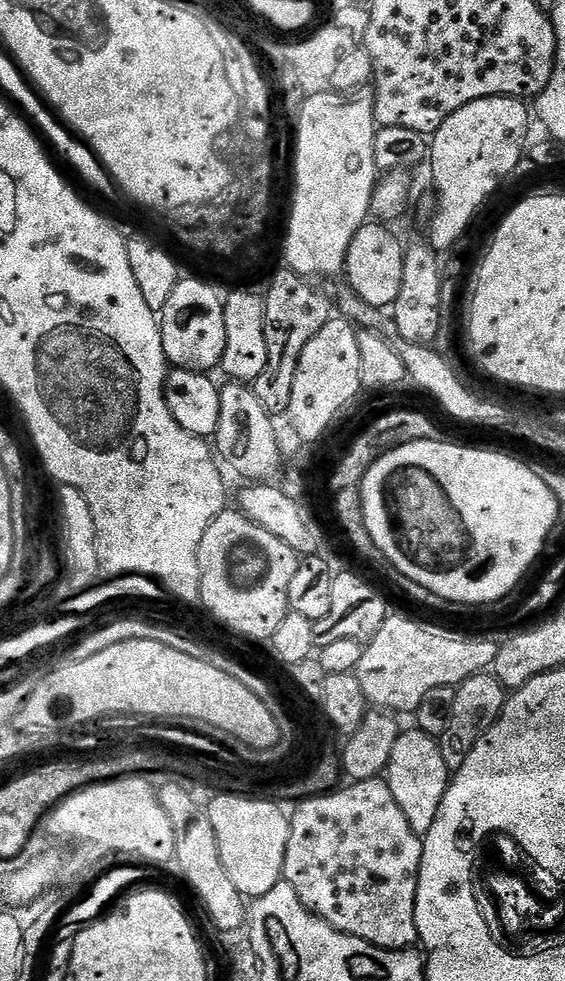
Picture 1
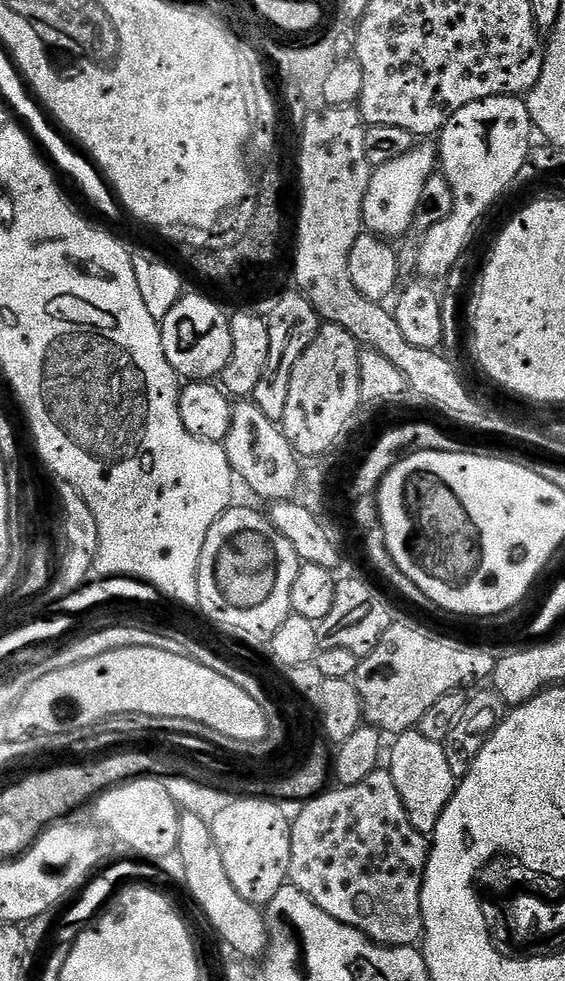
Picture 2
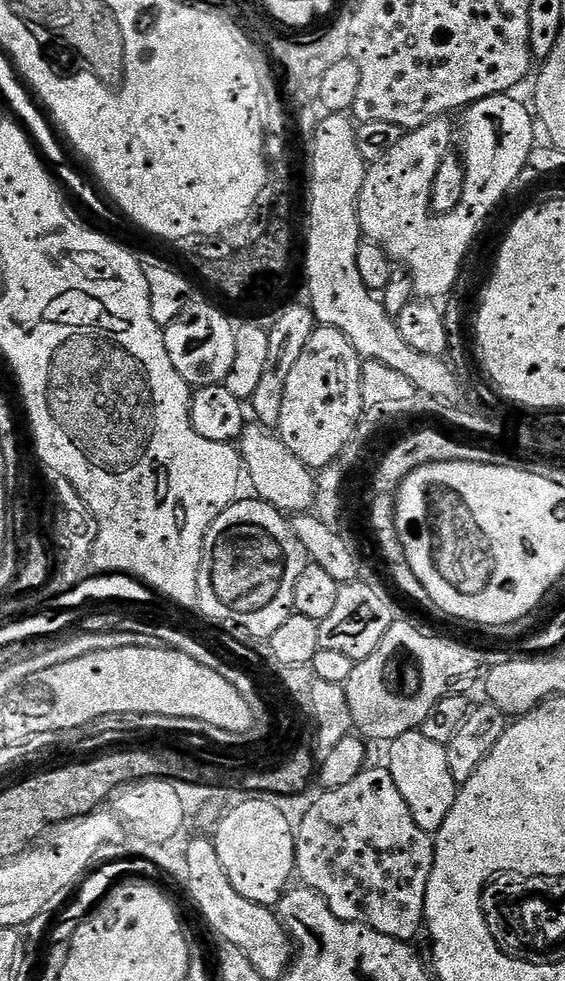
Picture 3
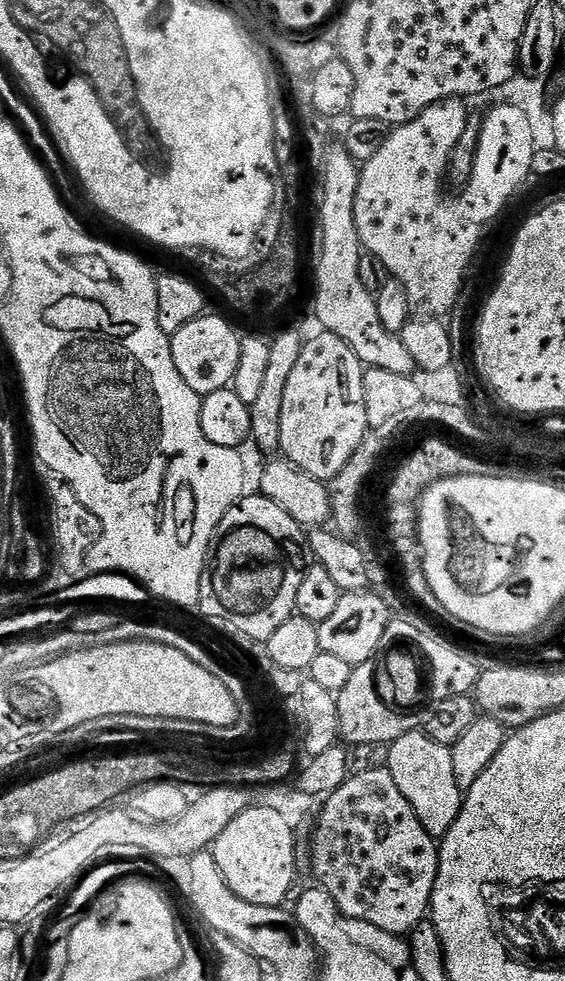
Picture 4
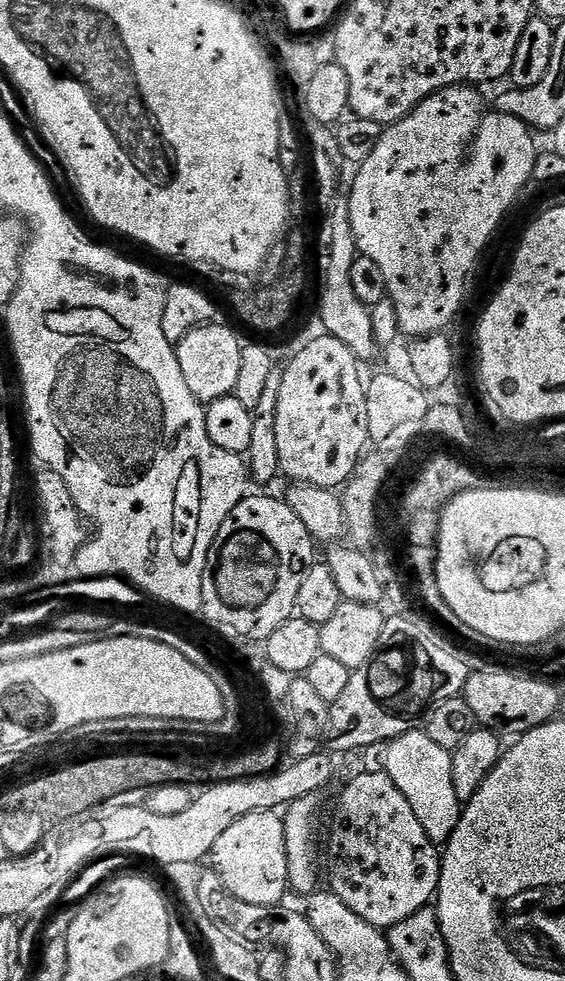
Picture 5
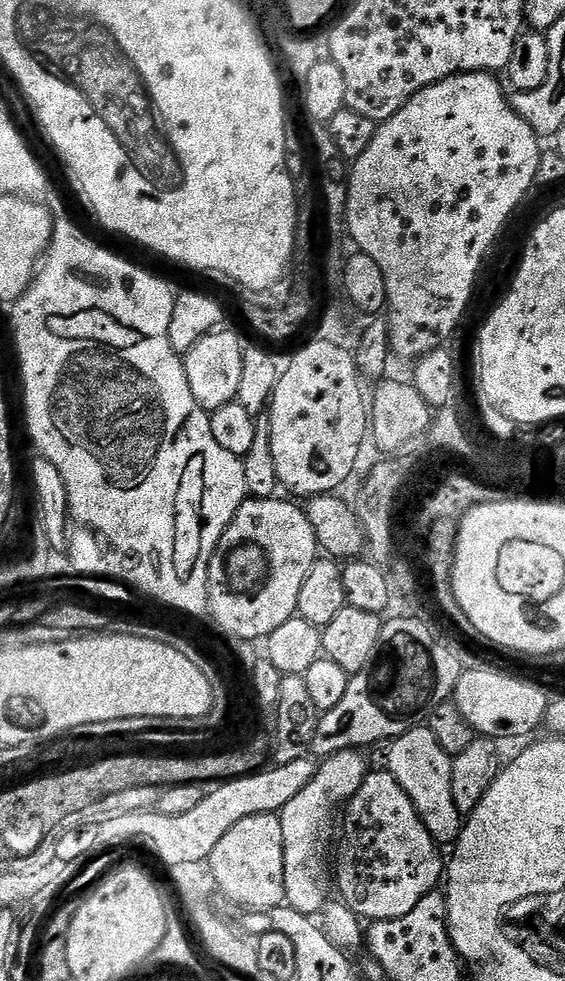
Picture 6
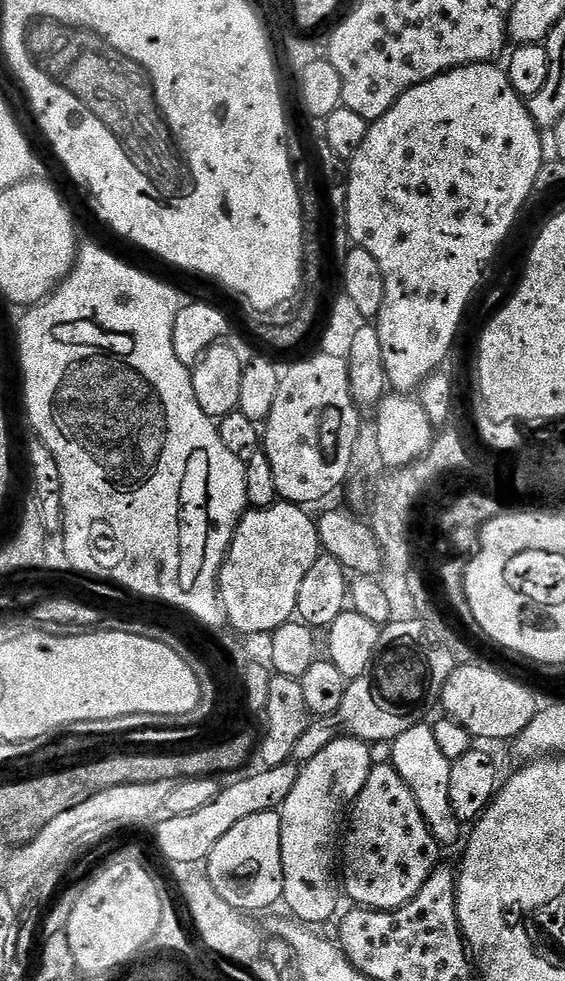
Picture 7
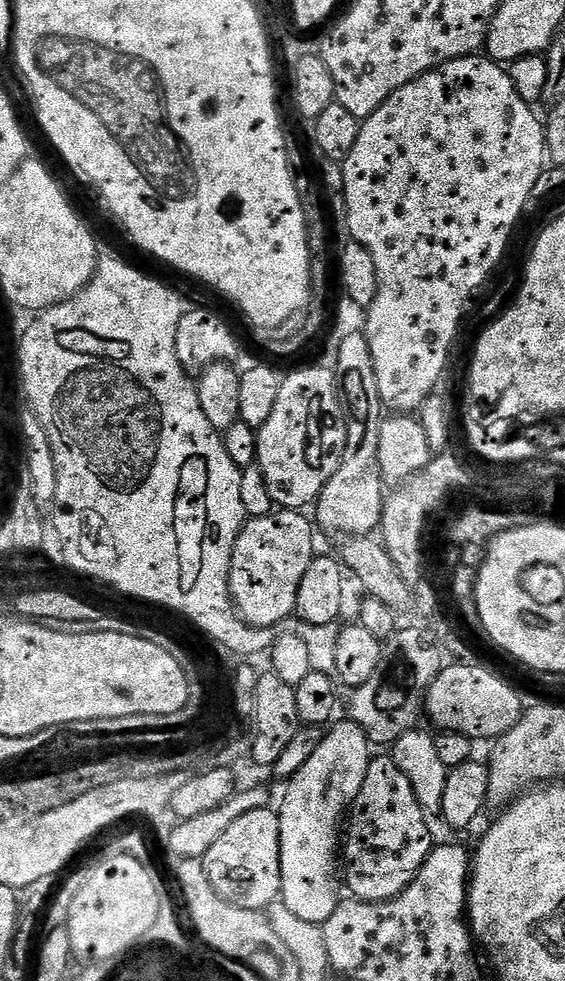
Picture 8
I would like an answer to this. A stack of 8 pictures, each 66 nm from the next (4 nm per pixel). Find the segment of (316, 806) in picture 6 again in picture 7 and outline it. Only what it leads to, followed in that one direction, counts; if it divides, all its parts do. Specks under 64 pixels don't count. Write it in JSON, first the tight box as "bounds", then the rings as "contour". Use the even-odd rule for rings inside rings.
{"bounds":[278,735,374,926],"contour":[[[342,735],[334,742],[314,754],[300,768],[300,777],[294,784],[294,790],[286,796],[278,811],[280,813],[280,825],[282,826],[282,870],[284,871],[283,903],[288,903],[288,908],[293,912],[297,921],[308,926],[320,926],[332,915],[337,915],[336,907],[342,901],[342,892],[338,887],[338,876],[332,873],[332,839],[336,836],[336,823],[340,815],[345,815],[346,810],[351,809],[352,803],[362,794],[362,786],[366,786],[366,778],[370,778],[370,770],[374,763],[374,757],[367,743],[358,740],[354,736]]]}

